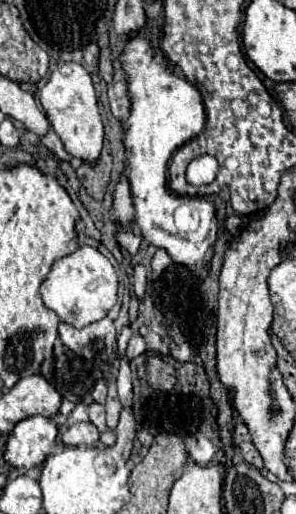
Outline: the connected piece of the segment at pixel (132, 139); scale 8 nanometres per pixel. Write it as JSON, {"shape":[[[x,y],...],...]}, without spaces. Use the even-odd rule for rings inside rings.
{"shape":[[[133,37],[125,43],[121,61],[129,79],[129,95],[133,101],[129,121],[125,123],[123,145],[125,145],[125,157],[129,161],[129,181],[131,181],[131,193],[133,193],[133,203],[137,211],[137,225],[141,229],[143,239],[147,239],[155,247],[165,249],[173,259],[173,263],[183,265],[189,271],[197,271],[205,265],[205,255],[216,241],[216,209],[208,197],[185,197],[175,193],[171,195],[171,191],[167,189],[167,159],[171,159],[181,145],[185,145],[189,139],[197,137],[203,131],[205,109],[203,109],[201,93],[187,79],[175,77],[169,71],[167,61],[163,57],[157,57],[143,37]],[[177,209],[179,209],[179,215],[185,215],[185,221],[175,221]]]}

